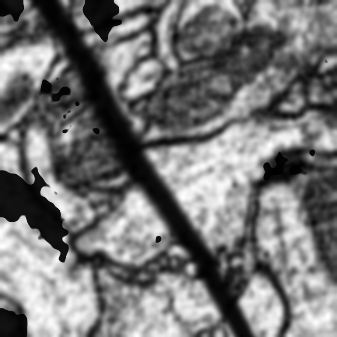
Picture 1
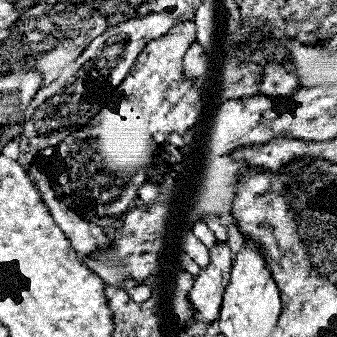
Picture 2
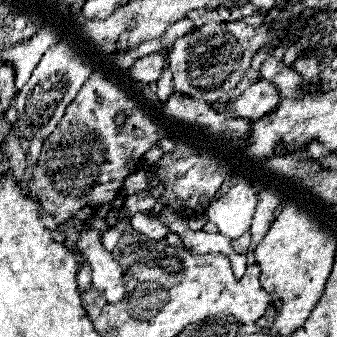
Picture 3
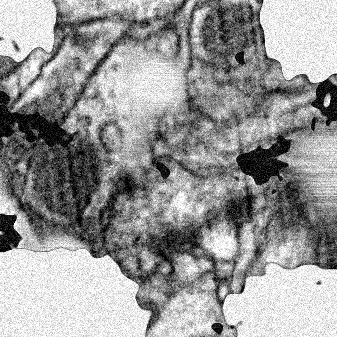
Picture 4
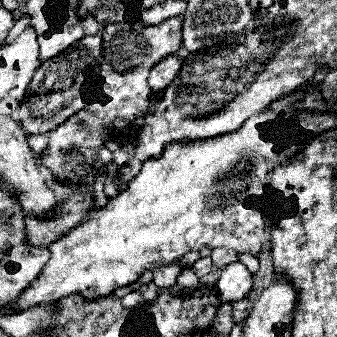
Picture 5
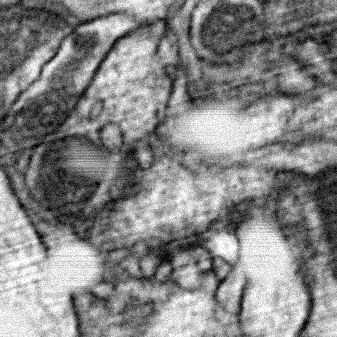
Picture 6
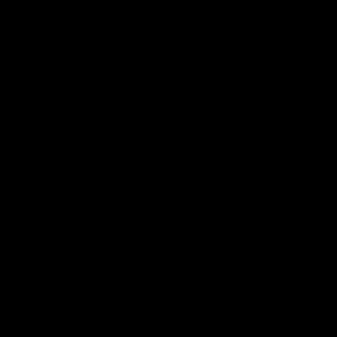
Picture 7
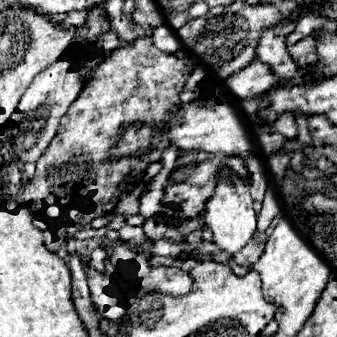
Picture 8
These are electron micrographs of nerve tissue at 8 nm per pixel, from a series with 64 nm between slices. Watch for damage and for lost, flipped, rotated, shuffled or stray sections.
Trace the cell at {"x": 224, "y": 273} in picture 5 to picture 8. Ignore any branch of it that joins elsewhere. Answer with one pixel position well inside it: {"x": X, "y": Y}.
{"x": 231, "y": 213}

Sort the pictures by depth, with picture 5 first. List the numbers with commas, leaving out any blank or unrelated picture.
5, 1, 2, 6, 4, 3, 8

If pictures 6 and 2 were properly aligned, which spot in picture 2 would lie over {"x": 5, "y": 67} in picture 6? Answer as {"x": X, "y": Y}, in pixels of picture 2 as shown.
{"x": 20, "y": 68}

